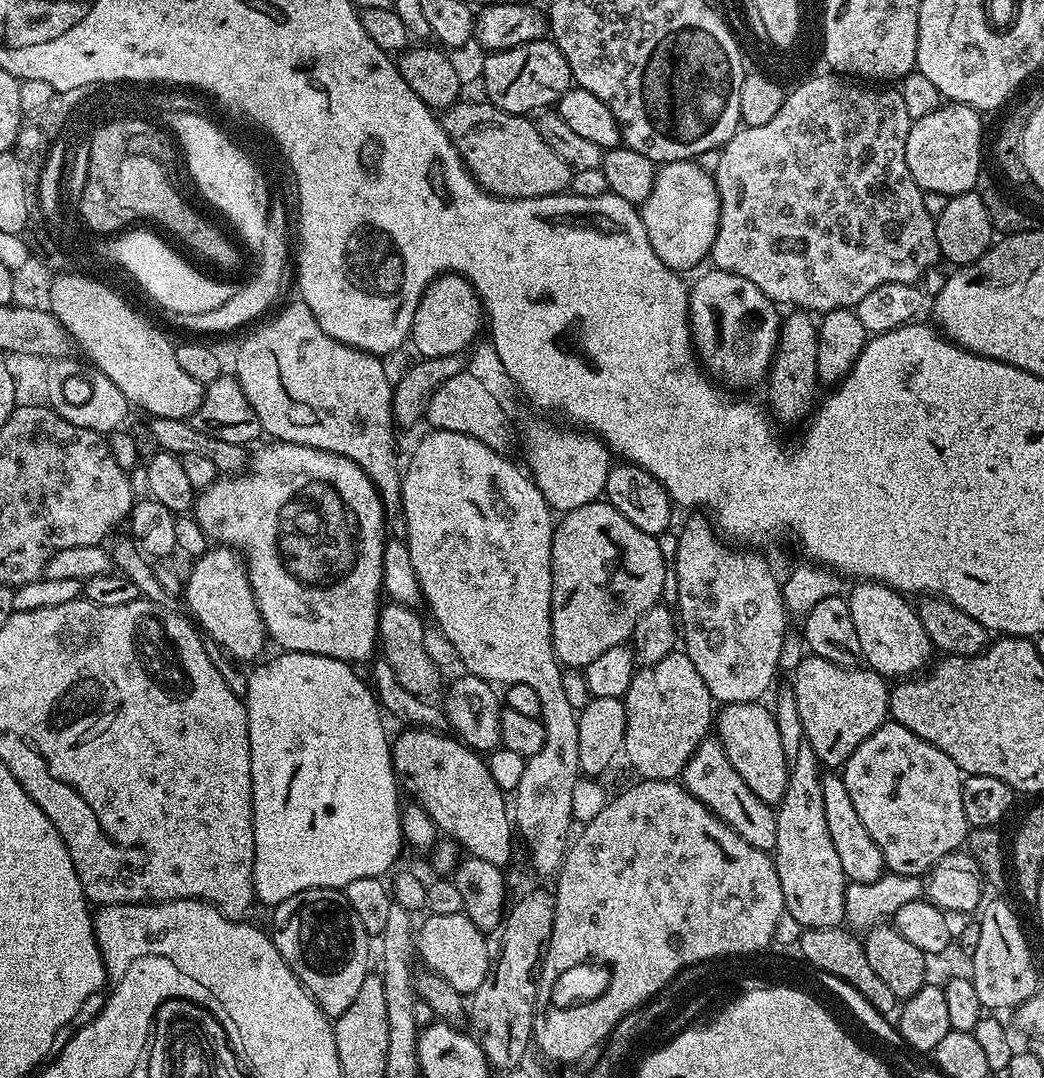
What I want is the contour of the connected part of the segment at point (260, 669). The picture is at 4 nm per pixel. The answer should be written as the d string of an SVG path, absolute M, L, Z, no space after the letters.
M281 651L273 660L260 662L248 676L248 733L250 734L250 778L252 779L252 825L254 826L254 866L252 867L252 890L257 901L275 906L286 898L311 888L334 888L342 890L358 878L383 877L384 871L400 856L400 847L405 847L403 831L400 829L402 801L396 797L398 777L392 767L390 736L384 733L380 721L382 709L367 683L360 681L353 665L334 658L315 656L309 652Z

